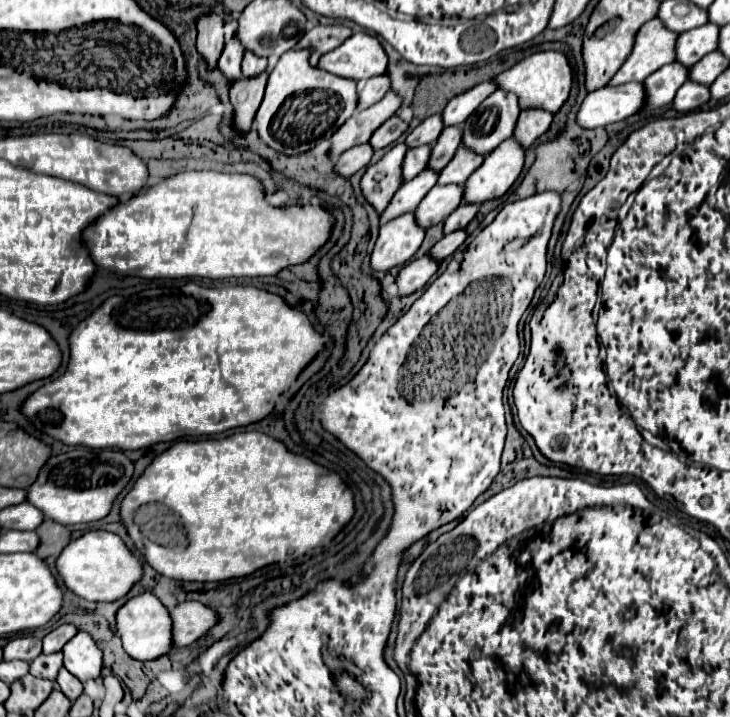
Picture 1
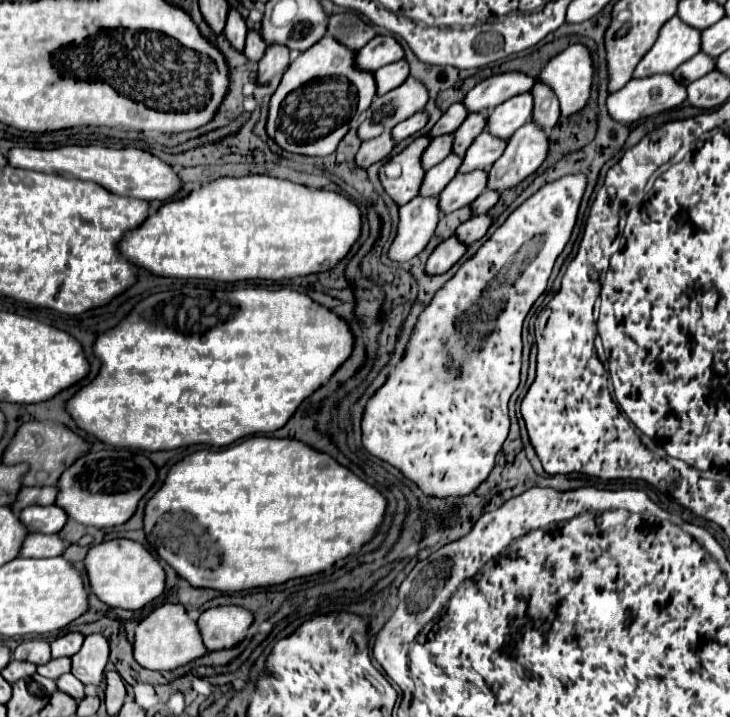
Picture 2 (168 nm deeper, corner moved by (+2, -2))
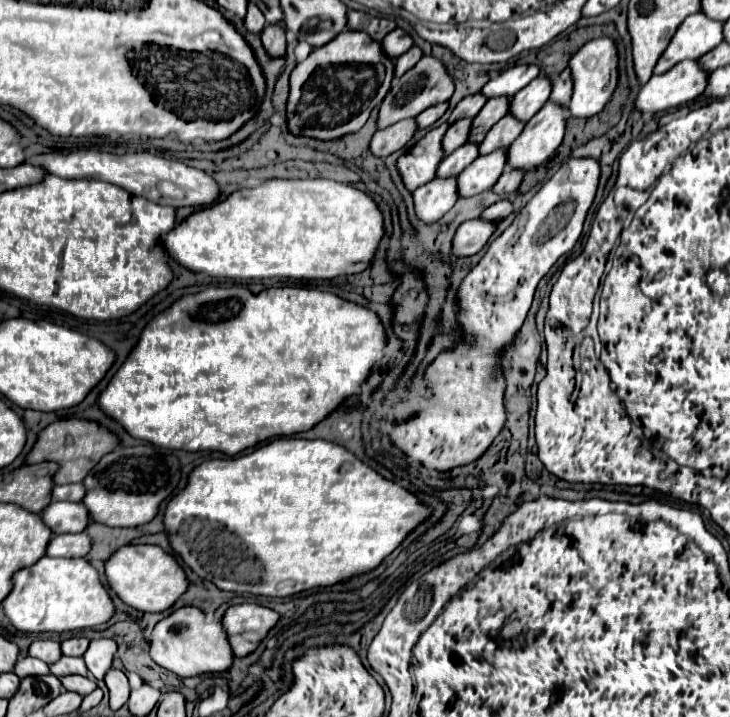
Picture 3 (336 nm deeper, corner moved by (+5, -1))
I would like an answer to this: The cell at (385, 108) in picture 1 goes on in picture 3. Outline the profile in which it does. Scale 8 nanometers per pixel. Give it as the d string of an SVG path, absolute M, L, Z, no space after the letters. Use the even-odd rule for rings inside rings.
M422 57L416 67L412 67L410 71L406 71L400 79L396 79L392 83L390 93L384 97L384 101L380 105L376 127L386 129L386 127L390 127L402 119L412 119L418 113L422 113L424 109L448 101L452 93L454 93L454 85L452 85L452 79L446 73L444 65L434 57Z

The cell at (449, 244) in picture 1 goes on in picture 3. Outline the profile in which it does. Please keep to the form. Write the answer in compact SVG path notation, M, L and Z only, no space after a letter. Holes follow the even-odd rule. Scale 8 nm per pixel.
M502 199L494 205L490 205L488 209L482 211L480 219L492 219L492 221L502 221L504 217L508 217L512 213L512 203L508 199Z

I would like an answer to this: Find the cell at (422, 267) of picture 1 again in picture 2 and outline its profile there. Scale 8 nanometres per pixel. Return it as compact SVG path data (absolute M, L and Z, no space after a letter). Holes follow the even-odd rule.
M457 236L447 238L441 242L435 252L427 260L427 274L443 274L447 272L455 262L459 262L467 252L467 244L463 244Z

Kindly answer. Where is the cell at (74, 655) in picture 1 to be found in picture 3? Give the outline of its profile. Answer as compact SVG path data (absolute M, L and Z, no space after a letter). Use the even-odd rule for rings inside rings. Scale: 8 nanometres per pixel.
M94 639L90 643L86 655L82 655L82 657L94 679L104 679L106 671L112 665L114 653L116 653L116 643L112 639Z

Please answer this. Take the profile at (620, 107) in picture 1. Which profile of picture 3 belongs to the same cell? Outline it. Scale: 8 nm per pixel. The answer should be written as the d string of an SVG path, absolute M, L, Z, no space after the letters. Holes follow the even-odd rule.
M696 61L676 63L662 75L652 75L636 95L634 109L640 113L664 113L696 99L706 87L706 73Z

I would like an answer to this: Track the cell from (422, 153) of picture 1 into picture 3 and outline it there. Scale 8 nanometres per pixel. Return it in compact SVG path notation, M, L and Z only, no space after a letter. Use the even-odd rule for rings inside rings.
M464 119L464 121L456 121L456 123L452 123L448 127L448 131L446 131L444 139L442 139L442 149L446 151L446 155L450 155L454 149L458 149L460 145L466 143L470 123L472 123L472 119Z

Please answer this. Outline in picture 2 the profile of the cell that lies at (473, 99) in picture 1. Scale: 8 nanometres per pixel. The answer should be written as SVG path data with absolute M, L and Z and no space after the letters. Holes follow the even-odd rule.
M505 72L491 76L477 84L463 100L469 112L483 112L483 110L493 110L495 106L503 104L505 100L531 92L535 80L523 72Z

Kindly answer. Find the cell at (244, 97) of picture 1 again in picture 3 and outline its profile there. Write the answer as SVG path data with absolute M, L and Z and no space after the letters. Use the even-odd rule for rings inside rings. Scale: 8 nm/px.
M268 25L262 31L262 45L270 57L284 57L286 55L286 39L284 29L280 25Z

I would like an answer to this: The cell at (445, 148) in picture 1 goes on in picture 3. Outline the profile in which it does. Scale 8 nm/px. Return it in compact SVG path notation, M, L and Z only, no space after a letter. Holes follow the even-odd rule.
M504 97L488 99L486 105L482 107L482 111L474 117L474 127L470 127L468 141L470 143L482 143L488 129L508 113L508 103L510 103L510 99L504 99Z

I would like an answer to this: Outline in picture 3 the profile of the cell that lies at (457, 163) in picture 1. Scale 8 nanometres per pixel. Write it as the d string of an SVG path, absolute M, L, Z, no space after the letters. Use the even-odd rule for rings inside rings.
M506 115L502 117L488 133L486 133L486 139L478 145L478 151L480 155L488 155L496 149L506 149L510 147L510 143L520 135L520 131L524 129L524 123L522 121L516 121L512 115Z

